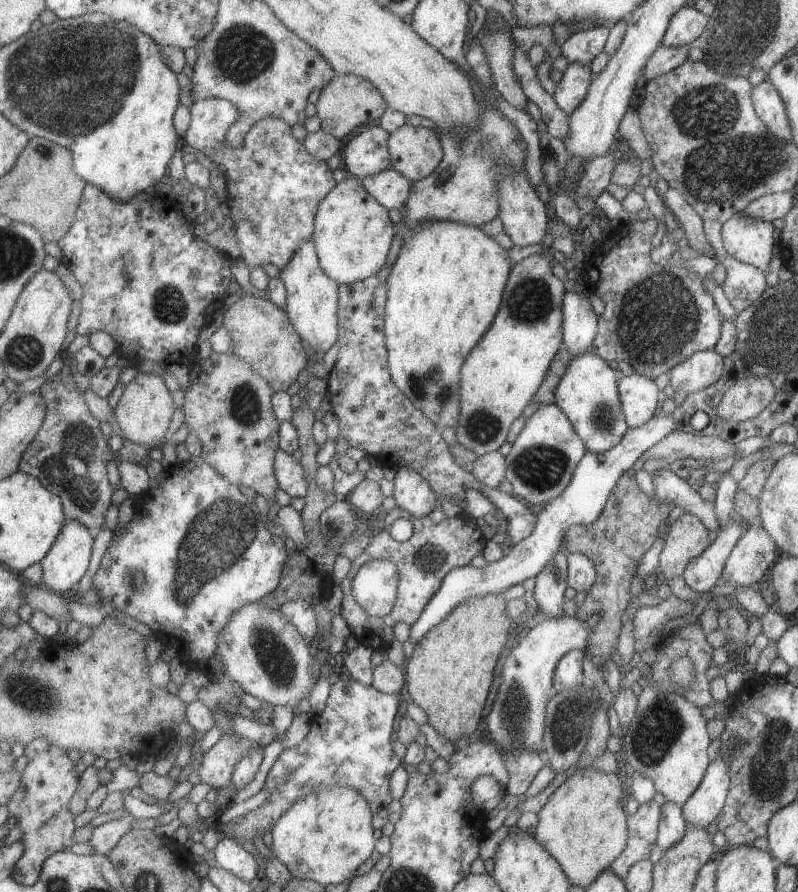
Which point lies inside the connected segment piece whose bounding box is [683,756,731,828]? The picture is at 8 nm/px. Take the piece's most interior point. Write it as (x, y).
(705, 803)

